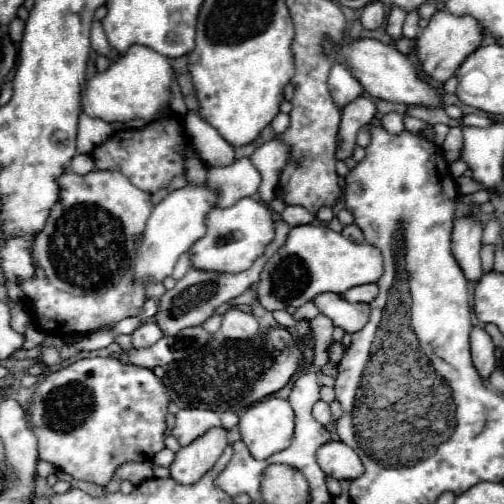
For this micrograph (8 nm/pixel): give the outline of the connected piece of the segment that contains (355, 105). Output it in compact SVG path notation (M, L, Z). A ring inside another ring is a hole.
M365 95L357 97L347 107L343 107L341 125L339 125L339 137L341 137L341 145L337 153L339 161L347 161L353 157L353 151L357 147L357 133L363 125L373 121L375 113L377 113L375 103Z

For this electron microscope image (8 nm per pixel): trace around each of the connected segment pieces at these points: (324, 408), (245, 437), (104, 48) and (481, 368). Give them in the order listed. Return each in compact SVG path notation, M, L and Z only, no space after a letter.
M317 401L317 403L313 405L313 417L315 417L321 425L327 425L327 423L333 421L333 419L331 419L331 411L329 411L329 405L327 405L325 401Z
M267 397L251 405L239 419L241 441L255 459L267 459L275 451L287 449L293 437L293 409L289 401Z
M93 21L93 27L91 27L91 45L97 53L101 55L107 55L111 61L117 59L115 53L111 53L111 45L107 43L107 37L105 37L105 31L103 31L103 25L99 21Z
M473 327L471 331L471 357L477 373L481 375L483 381L489 381L489 375L493 373L495 367L495 357L493 357L493 341L487 337L485 329Z

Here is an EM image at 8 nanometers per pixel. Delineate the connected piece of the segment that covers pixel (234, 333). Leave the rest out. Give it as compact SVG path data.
M231 307L223 313L221 335L227 339L251 339L259 335L257 319L251 313L245 313L237 307Z

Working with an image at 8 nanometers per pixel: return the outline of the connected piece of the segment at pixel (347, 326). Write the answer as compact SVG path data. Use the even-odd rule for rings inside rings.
M319 293L313 299L313 303L337 327L341 327L349 333L363 329L363 325L369 321L369 305L367 303L349 303L345 299L339 299L337 293Z

